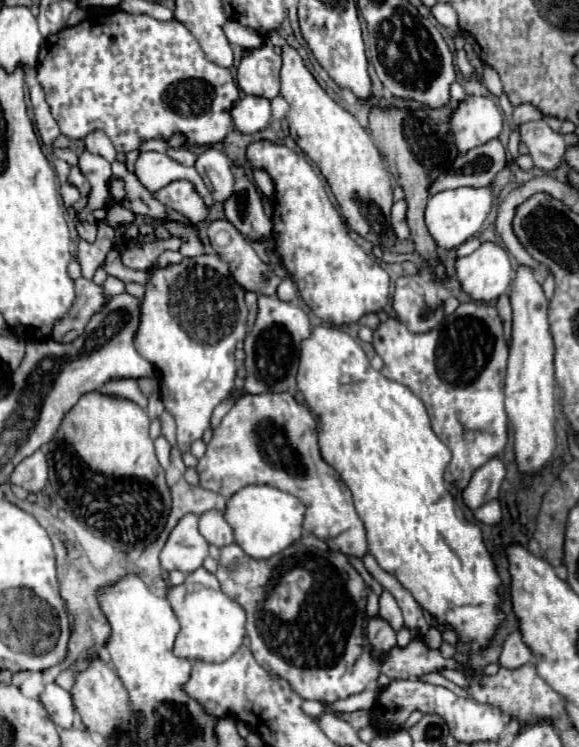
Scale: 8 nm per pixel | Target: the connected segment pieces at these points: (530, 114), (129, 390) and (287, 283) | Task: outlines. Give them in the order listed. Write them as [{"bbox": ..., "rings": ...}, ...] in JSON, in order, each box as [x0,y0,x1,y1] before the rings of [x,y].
[{"bbox":[513,104,543,124],"rings":[[[521,104],[521,106],[517,106],[517,108],[513,110],[513,120],[515,120],[517,124],[531,122],[531,120],[541,120],[541,118],[543,118],[543,114],[541,114],[535,106],[531,106],[531,104]]]},{"bbox":[101,378,148,408],"rings":[[[127,378],[127,380],[109,380],[107,384],[103,384],[101,388],[103,394],[115,394],[115,396],[123,396],[131,402],[135,402],[141,406],[141,408],[147,408],[148,401],[143,392],[139,389],[137,381],[133,378]]]},{"bbox":[277,278,297,302],"rings":[[[285,278],[285,280],[281,282],[281,286],[277,288],[277,296],[279,296],[281,300],[285,300],[285,302],[293,302],[293,300],[297,298],[297,290],[295,290],[293,280]]]}]

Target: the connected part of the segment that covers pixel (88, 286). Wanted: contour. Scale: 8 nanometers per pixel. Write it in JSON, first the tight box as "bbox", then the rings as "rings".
{"bbox":[53,278,105,342],"rings":[[[79,278],[75,280],[75,302],[71,306],[71,310],[55,322],[53,326],[53,340],[61,340],[61,342],[71,342],[77,336],[83,334],[85,324],[89,322],[89,318],[101,310],[101,306],[105,304],[105,296],[101,292],[101,288],[97,284],[93,284],[87,278]]]}

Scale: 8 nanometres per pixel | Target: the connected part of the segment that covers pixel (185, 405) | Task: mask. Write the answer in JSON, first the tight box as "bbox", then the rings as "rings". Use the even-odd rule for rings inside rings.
{"bbox":[135,254,247,452],"rings":[[[201,254],[201,256],[195,256],[195,258],[183,258],[179,264],[171,264],[171,266],[165,266],[165,268],[149,268],[147,270],[147,282],[145,282],[145,296],[143,296],[143,300],[141,300],[141,308],[139,308],[139,312],[141,312],[141,320],[139,320],[139,328],[137,328],[137,334],[135,334],[135,348],[137,348],[137,352],[145,358],[145,360],[149,360],[151,364],[155,364],[155,368],[157,368],[157,372],[159,372],[159,386],[161,386],[161,400],[163,400],[163,406],[165,406],[165,410],[175,418],[175,424],[177,424],[177,448],[181,450],[181,452],[189,452],[189,448],[191,448],[191,444],[195,442],[195,440],[199,440],[201,436],[203,436],[203,432],[205,432],[205,428],[209,426],[209,418],[211,418],[211,412],[213,412],[213,408],[223,400],[223,398],[227,398],[227,394],[231,392],[231,388],[233,388],[233,382],[235,382],[235,358],[233,358],[233,352],[235,352],[235,344],[239,342],[239,340],[243,340],[243,336],[245,336],[245,332],[247,332],[247,306],[245,306],[245,300],[243,300],[243,288],[229,276],[229,266],[227,266],[227,262],[223,262],[217,254]],[[205,326],[223,326],[223,330],[221,330],[221,334],[219,334],[219,330],[217,328],[213,328],[213,332],[211,334],[207,334],[207,328]]]}

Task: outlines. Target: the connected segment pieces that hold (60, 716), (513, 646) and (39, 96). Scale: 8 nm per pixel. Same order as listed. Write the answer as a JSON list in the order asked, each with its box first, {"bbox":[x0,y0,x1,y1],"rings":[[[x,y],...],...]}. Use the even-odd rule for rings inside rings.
[{"bbox":[47,684,75,728],"rings":[[[47,684],[47,714],[59,728],[71,728],[75,720],[71,694],[57,684]]]},{"bbox":[499,630,531,668],"rings":[[[515,630],[511,636],[507,636],[503,644],[503,652],[499,656],[499,666],[503,668],[519,668],[531,660],[531,650],[523,644],[519,630]]]},{"bbox":[27,70,59,148],"rings":[[[27,70],[27,88],[31,94],[31,104],[33,104],[33,112],[35,112],[35,126],[39,130],[39,136],[45,144],[45,148],[51,148],[51,144],[55,142],[55,138],[59,136],[59,126],[55,122],[55,118],[51,116],[49,104],[45,102],[45,94],[41,84],[35,78],[35,70]]]}]

